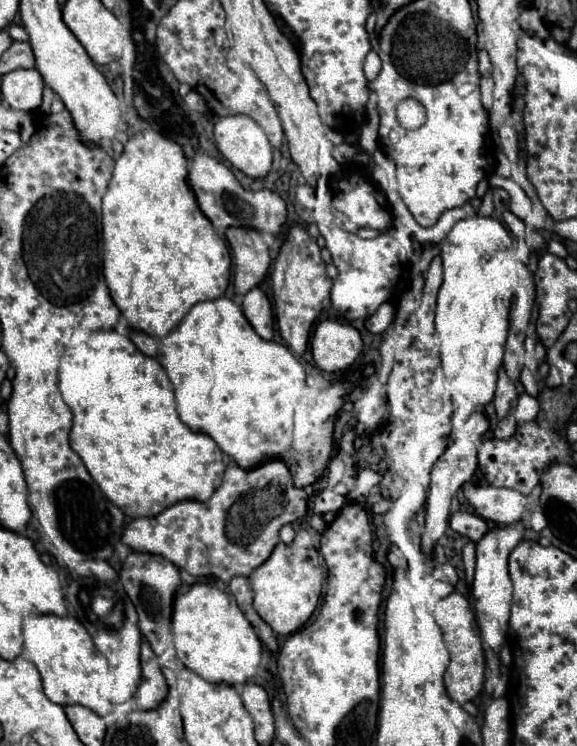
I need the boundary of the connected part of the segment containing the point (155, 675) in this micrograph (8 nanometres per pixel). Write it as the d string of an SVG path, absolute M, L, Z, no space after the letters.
M147 641L141 643L141 681L133 695L133 703L139 709L151 709L159 705L167 695L167 683L159 665L155 665L153 649Z

